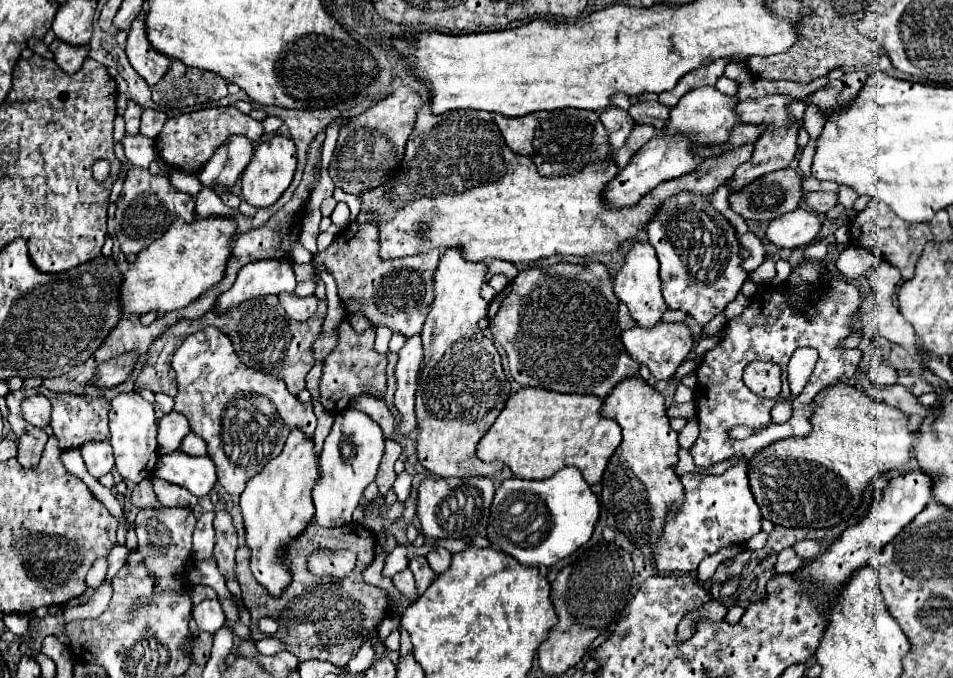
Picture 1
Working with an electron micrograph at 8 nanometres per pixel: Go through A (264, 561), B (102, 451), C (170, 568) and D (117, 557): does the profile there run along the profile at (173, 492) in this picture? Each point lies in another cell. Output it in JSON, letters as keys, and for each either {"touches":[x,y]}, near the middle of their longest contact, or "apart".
{"A":"apart","B":"apart","C":{"touches":[175,506]},"D":"apart"}

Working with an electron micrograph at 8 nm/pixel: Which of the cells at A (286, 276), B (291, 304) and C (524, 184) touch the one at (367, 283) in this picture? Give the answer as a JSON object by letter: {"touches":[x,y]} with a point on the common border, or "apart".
{"A":"apart","B":"apart","C":{"touches":[379,242]}}

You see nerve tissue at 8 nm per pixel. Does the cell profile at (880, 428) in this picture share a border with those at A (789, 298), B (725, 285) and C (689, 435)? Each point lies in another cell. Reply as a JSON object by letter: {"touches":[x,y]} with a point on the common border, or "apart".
{"A":{"touches":[810,421]},"B":"apart","C":"apart"}

